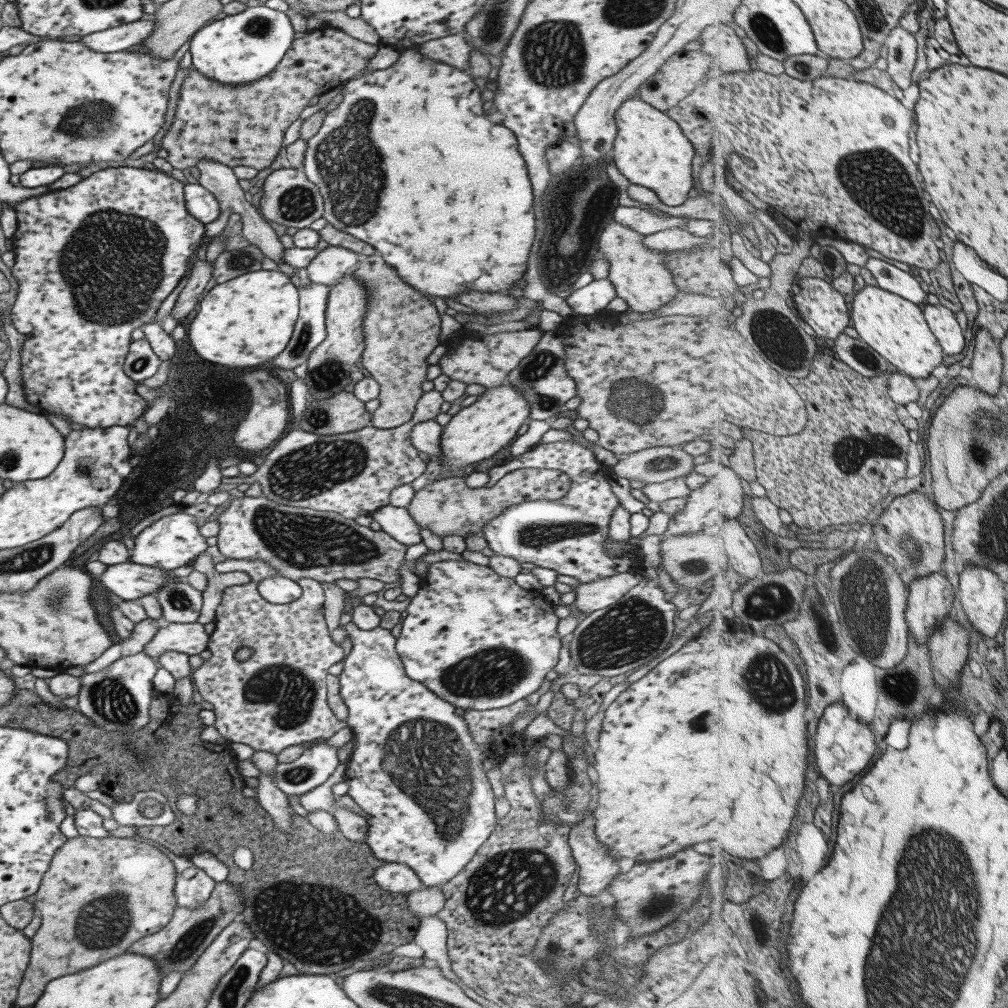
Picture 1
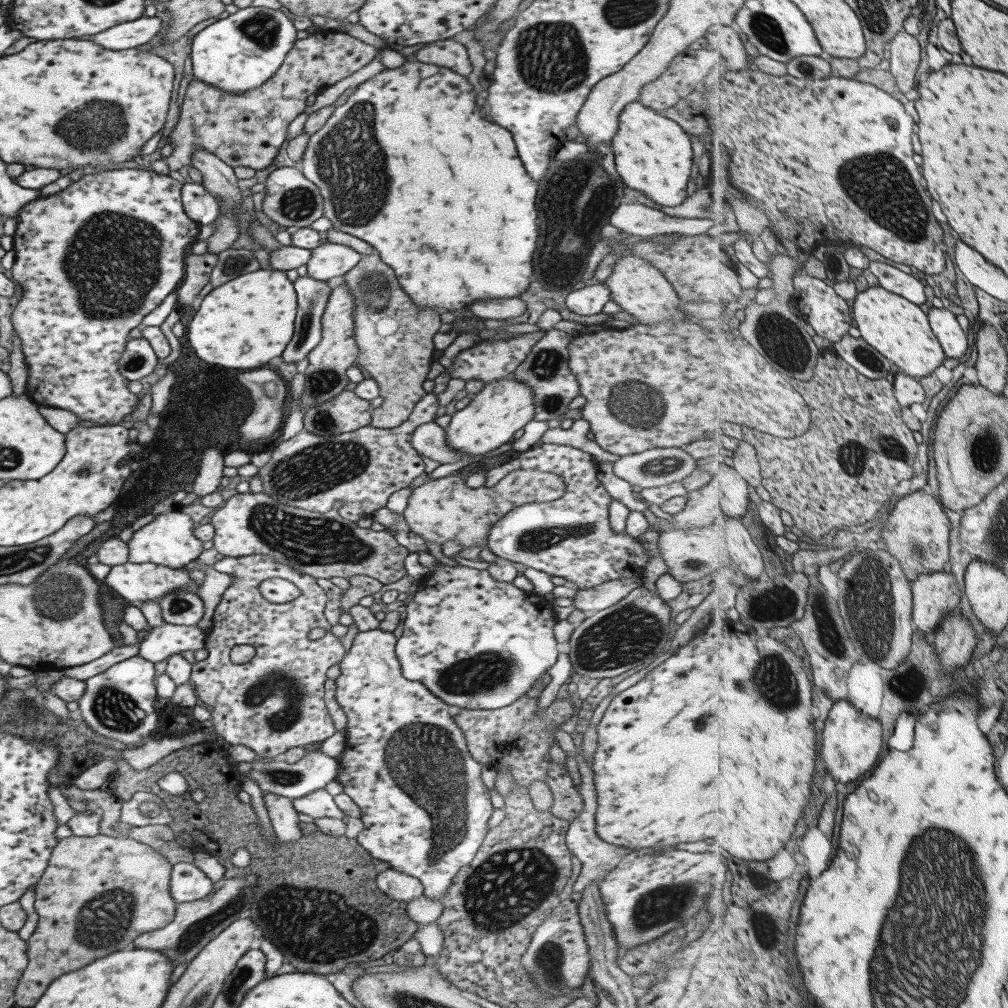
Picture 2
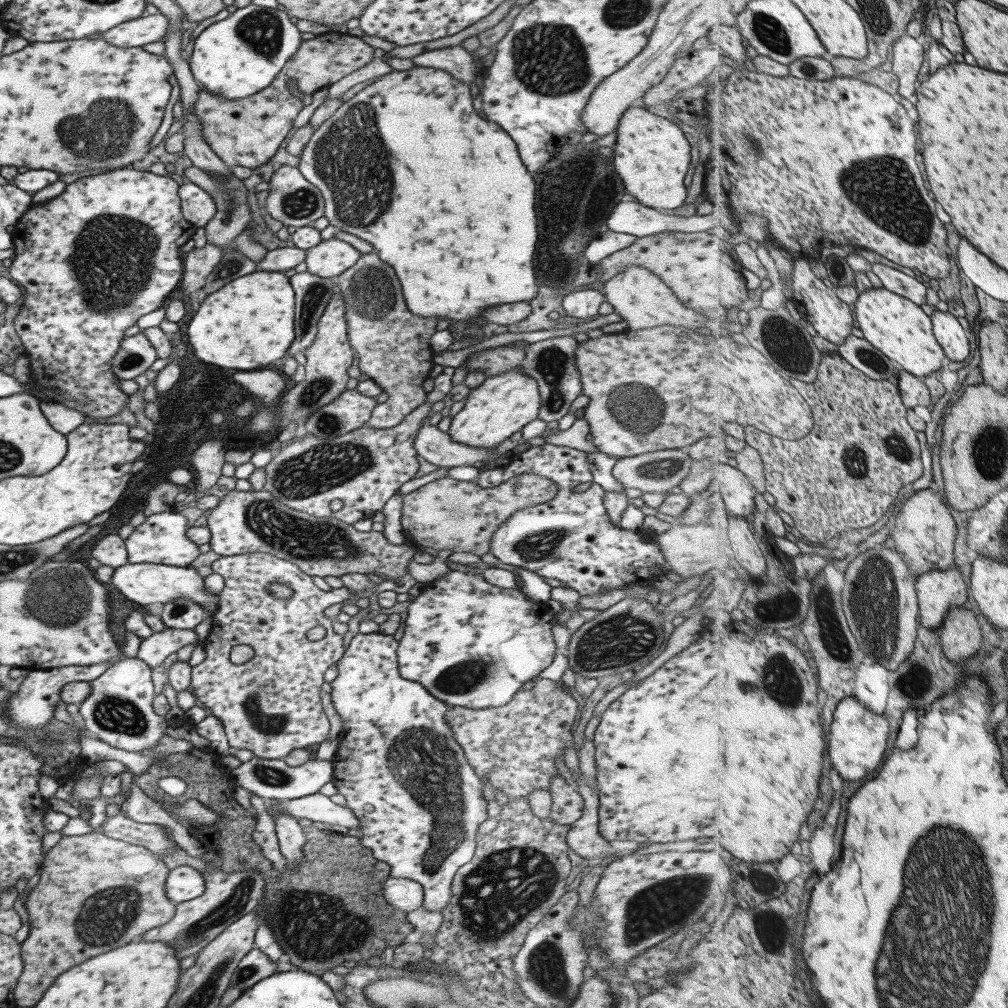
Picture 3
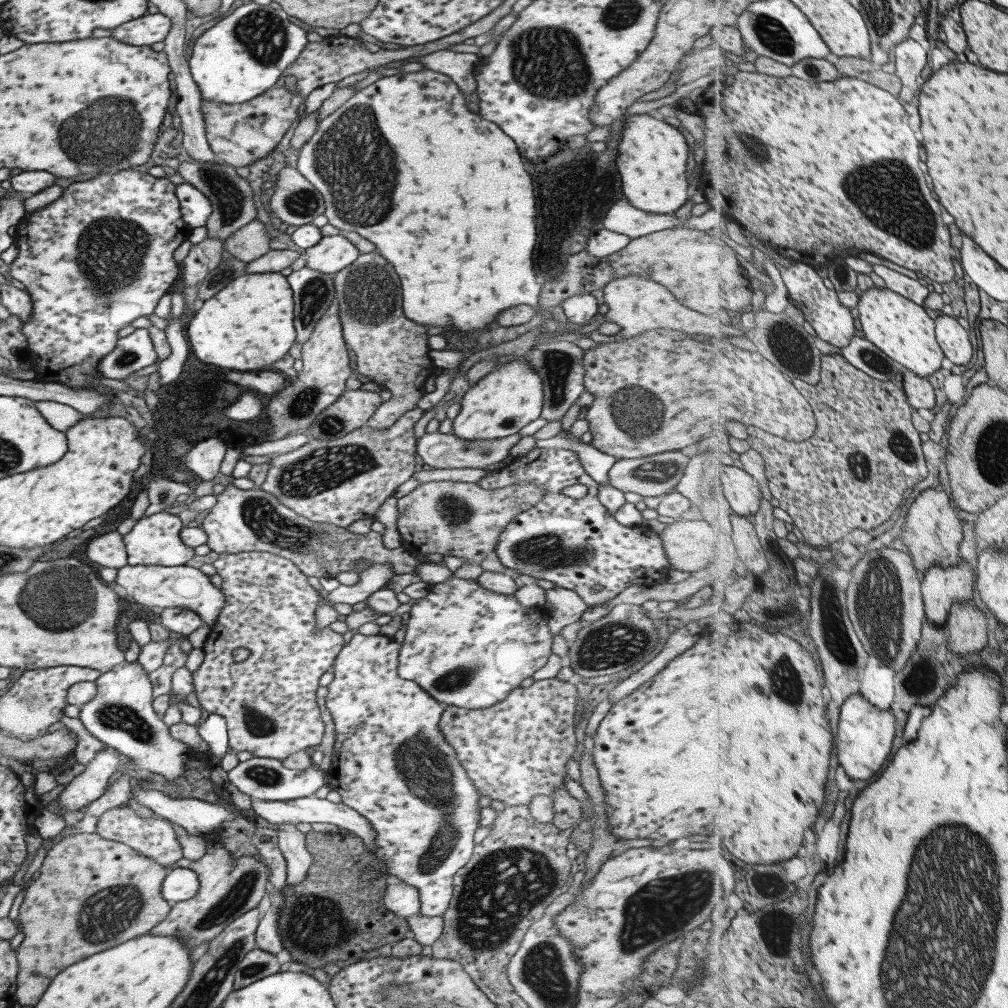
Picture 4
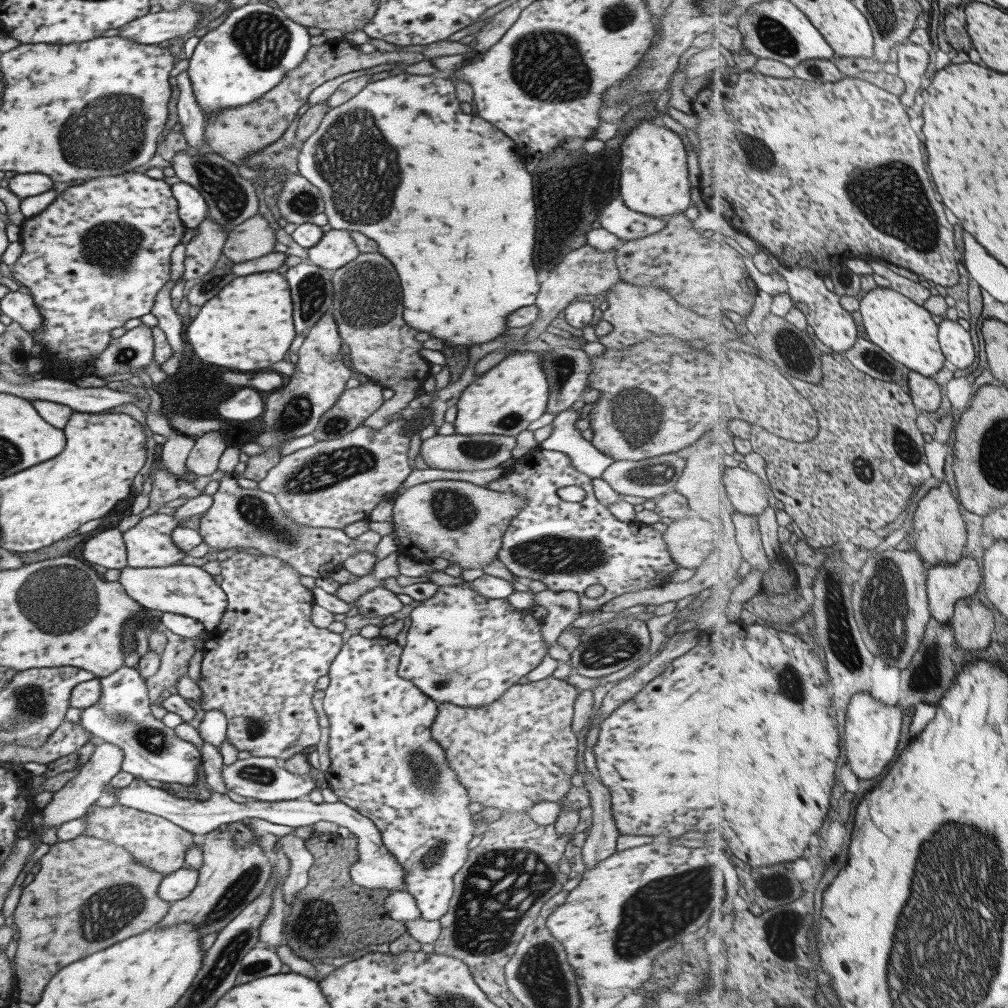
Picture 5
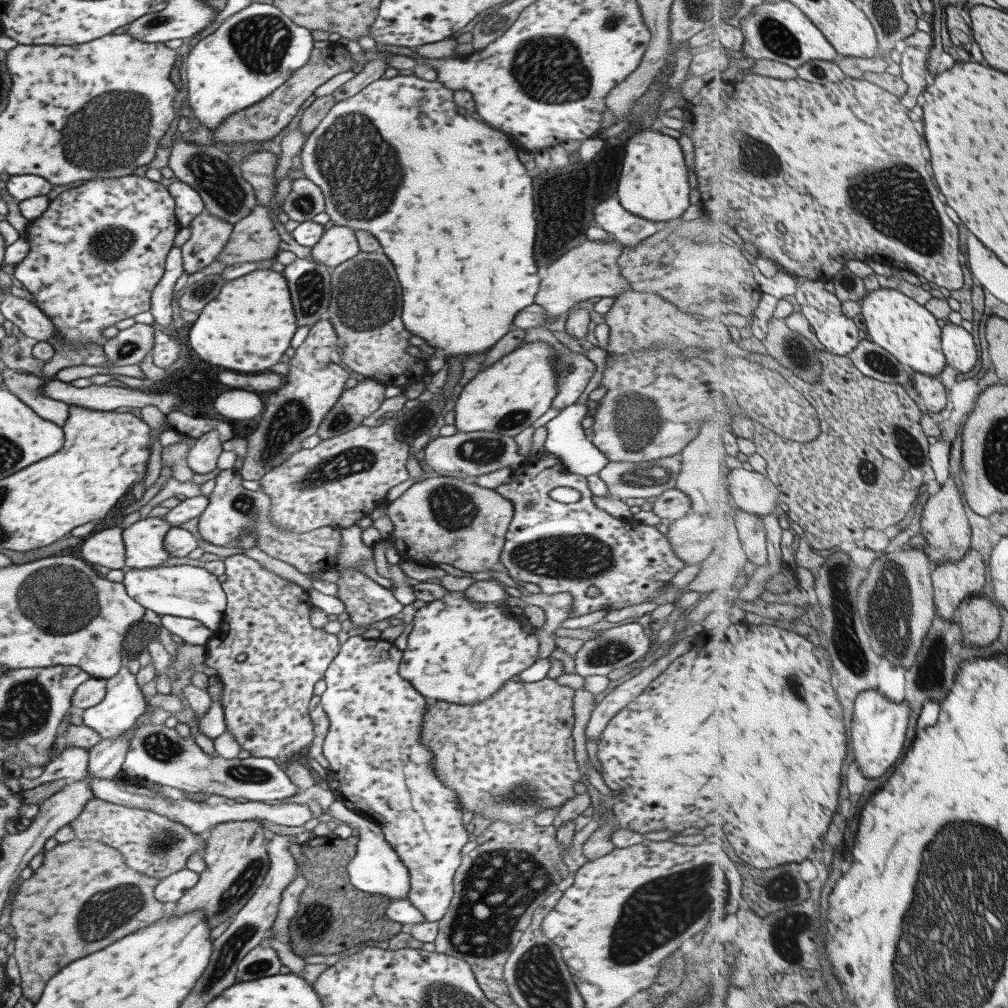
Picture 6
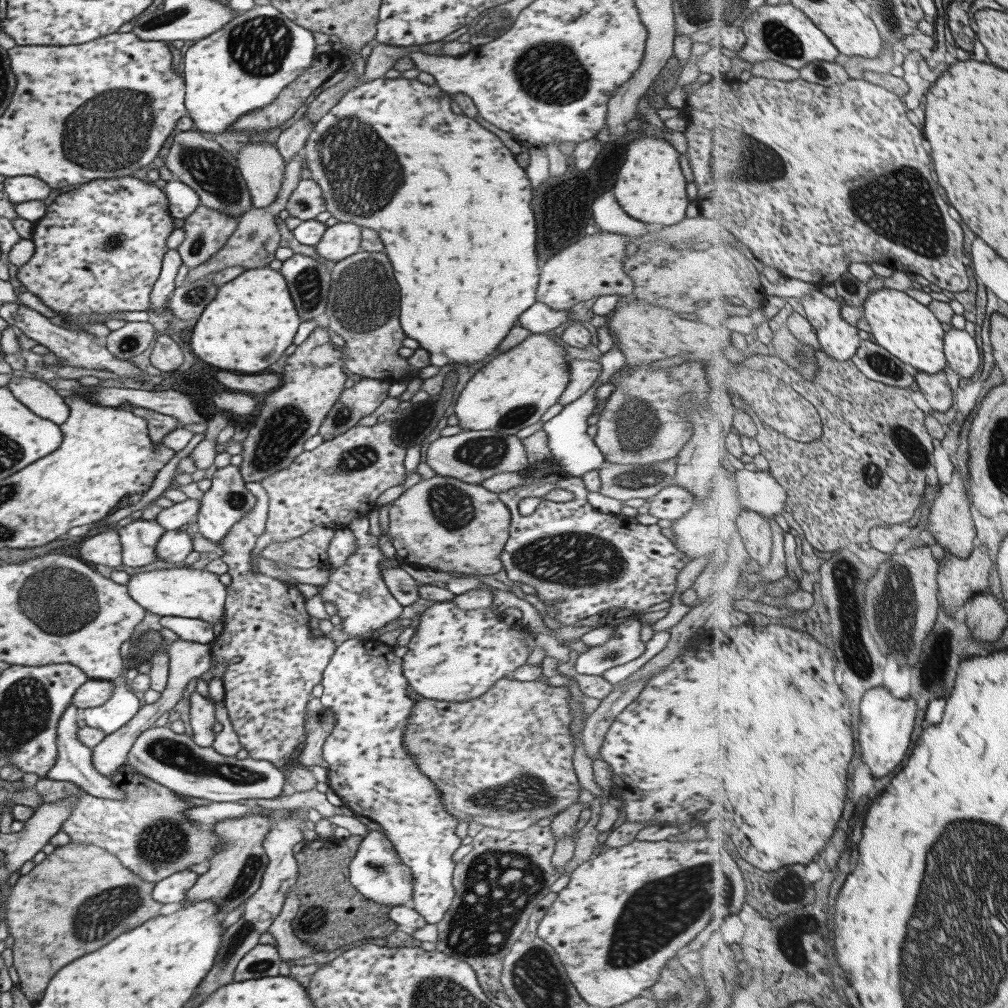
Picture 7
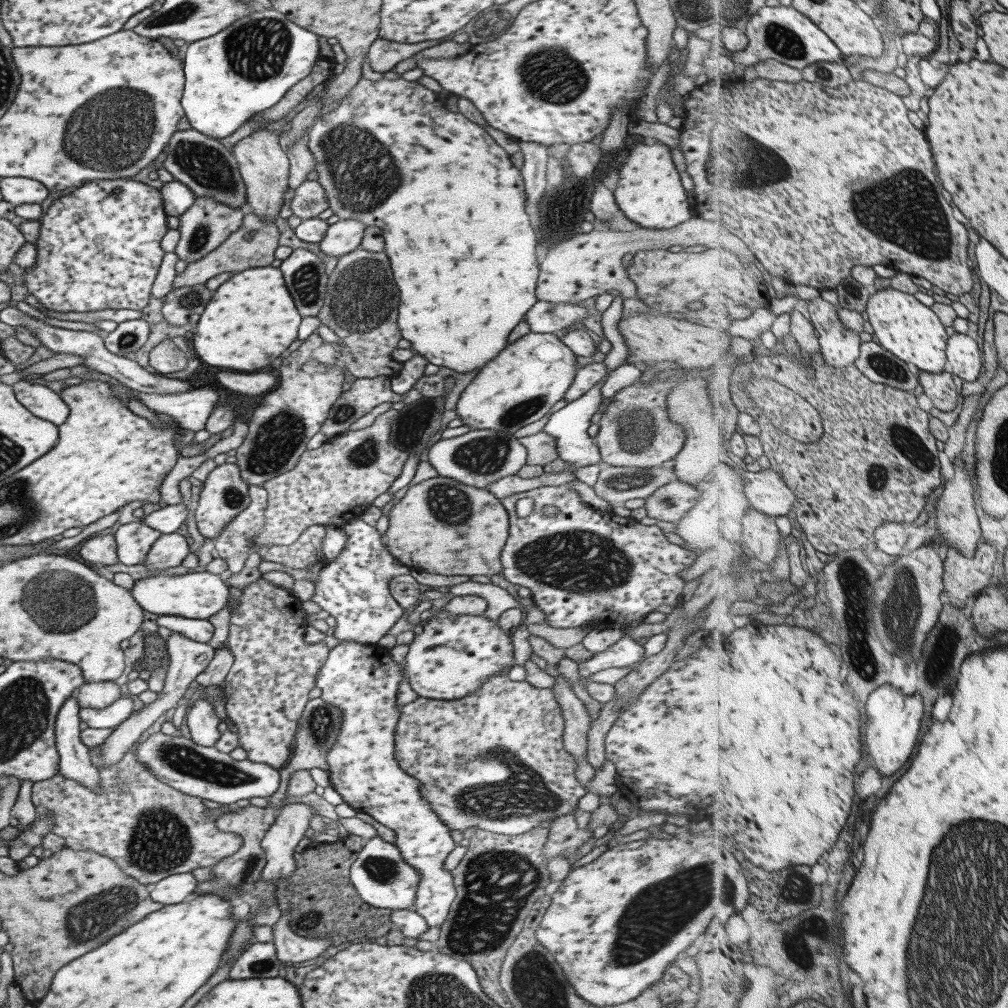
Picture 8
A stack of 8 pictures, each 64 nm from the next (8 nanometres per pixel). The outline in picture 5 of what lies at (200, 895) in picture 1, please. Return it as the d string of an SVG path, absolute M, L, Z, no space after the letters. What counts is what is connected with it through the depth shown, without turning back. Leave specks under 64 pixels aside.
M178 868L163 876L157 887L157 896L168 903L180 901L193 890L197 877L195 869Z

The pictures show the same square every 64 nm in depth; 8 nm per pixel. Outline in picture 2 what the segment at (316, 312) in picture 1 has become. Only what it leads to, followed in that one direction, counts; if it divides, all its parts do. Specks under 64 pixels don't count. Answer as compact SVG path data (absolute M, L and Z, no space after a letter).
M299 276L292 283L297 294L295 316L295 332L287 348L283 350L283 362L297 362L305 358L306 354L320 341L321 323L328 296L332 291L327 281L311 280L309 276Z

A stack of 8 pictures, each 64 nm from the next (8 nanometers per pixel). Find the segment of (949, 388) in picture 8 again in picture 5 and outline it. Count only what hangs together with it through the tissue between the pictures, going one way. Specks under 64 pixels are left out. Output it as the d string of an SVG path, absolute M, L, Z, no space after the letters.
M908 371L908 378L914 403L919 409L935 412L943 402L943 394L941 394L941 386L935 382L934 377L926 377L915 371Z

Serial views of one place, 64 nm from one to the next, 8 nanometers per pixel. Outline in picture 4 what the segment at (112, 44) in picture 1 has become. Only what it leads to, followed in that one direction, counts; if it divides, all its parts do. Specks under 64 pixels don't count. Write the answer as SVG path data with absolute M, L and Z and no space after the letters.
M146 14L125 22L111 31L111 38L129 46L147 46L162 42L171 29L171 19L163 14Z

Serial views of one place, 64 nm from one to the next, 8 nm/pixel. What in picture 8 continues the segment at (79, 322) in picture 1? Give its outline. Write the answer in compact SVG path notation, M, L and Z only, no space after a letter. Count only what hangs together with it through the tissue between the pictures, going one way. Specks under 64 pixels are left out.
M116 178L113 180L99 179L89 181L78 186L71 193L55 199L47 208L47 211L39 220L39 235L36 242L35 262L32 268L25 268L21 276L23 283L31 296L34 296L41 306L53 312L93 312L94 310L119 310L119 308L129 308L131 310L140 310L149 300L150 288L157 275L158 268L164 255L159 246L159 241L167 228L165 222L166 214L164 213L160 192L141 182L129 178Z

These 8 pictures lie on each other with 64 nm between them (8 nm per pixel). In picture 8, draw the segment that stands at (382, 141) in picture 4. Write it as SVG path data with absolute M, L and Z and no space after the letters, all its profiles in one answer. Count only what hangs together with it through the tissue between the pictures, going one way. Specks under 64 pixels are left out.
M360 78L355 86L343 96L338 105L318 118L309 129L307 149L315 159L314 170L317 182L325 191L328 207L339 219L355 219L365 226L377 226L384 240L385 256L391 264L392 283L399 292L399 314L396 325L401 338L410 342L410 350L422 356L435 366L450 368L455 372L469 372L480 369L486 362L497 356L506 345L509 333L524 318L524 314L537 302L534 288L538 278L538 263L535 261L535 233L529 228L525 214L525 191L521 173L509 161L505 153L481 126L469 119L445 109L437 93L423 87L417 81L398 80L371 81Z

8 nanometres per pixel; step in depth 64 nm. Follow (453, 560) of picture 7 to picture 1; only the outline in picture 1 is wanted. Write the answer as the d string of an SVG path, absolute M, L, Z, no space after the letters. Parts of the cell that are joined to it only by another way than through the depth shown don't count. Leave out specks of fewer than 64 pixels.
M541 468L512 470L489 488L467 488L464 480L463 477L437 480L413 494L406 508L419 530L427 529L439 537L450 534L463 539L481 537L483 525L503 513L507 507L521 501L555 501L565 496L571 486L569 477L560 470Z

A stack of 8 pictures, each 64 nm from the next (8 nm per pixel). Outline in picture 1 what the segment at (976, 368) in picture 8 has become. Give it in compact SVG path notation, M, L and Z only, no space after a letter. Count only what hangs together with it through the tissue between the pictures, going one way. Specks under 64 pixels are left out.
M928 303L923 305L923 310L932 331L940 340L946 354L951 356L961 354L965 350L967 342L965 342L965 336L963 336L959 322L957 322L955 312L949 310L947 306L930 305Z

